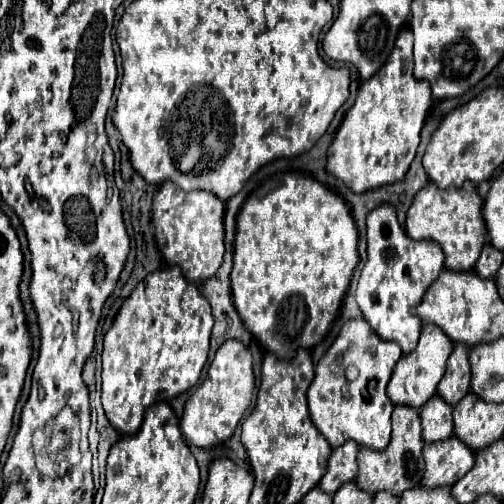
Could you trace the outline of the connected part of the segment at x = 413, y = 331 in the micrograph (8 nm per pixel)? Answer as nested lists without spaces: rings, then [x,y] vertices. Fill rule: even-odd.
[[[381,204],[367,216],[367,254],[369,258],[357,286],[357,304],[379,338],[395,340],[403,354],[409,354],[421,332],[415,308],[423,300],[423,292],[427,292],[443,270],[443,250],[433,240],[411,240],[399,226],[395,208]]]

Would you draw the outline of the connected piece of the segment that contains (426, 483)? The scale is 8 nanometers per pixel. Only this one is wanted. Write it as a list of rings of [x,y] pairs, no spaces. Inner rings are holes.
[[[455,436],[425,446],[423,488],[453,486],[473,468],[473,452]]]

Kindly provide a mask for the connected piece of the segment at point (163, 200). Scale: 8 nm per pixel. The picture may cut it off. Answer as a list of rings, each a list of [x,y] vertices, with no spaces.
[[[163,182],[153,198],[153,226],[157,246],[169,266],[181,266],[183,276],[193,284],[203,284],[211,278],[223,260],[223,214],[225,202],[221,202],[213,192],[193,190],[185,192],[173,182]]]

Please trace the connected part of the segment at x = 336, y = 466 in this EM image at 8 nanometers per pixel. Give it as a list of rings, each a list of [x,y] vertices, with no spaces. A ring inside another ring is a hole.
[[[347,440],[331,452],[329,466],[325,476],[319,482],[319,488],[327,494],[337,492],[345,482],[351,482],[357,476],[357,452],[359,446],[353,440]]]

